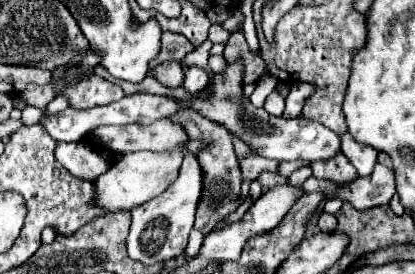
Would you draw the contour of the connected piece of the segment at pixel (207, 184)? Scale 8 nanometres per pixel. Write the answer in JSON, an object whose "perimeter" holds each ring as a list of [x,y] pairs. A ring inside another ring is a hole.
{"perimeter":[[[181,110],[171,120],[181,122],[187,128],[189,138],[211,140],[211,148],[205,148],[203,152],[199,152],[199,162],[201,162],[201,168],[203,168],[205,176],[203,176],[203,196],[201,196],[199,208],[197,208],[197,214],[195,214],[195,228],[205,232],[205,234],[211,234],[215,224],[221,222],[227,214],[235,212],[237,206],[239,206],[241,170],[239,170],[239,162],[237,162],[237,156],[235,156],[235,150],[233,150],[233,138],[223,126],[199,116],[193,110]]]}

